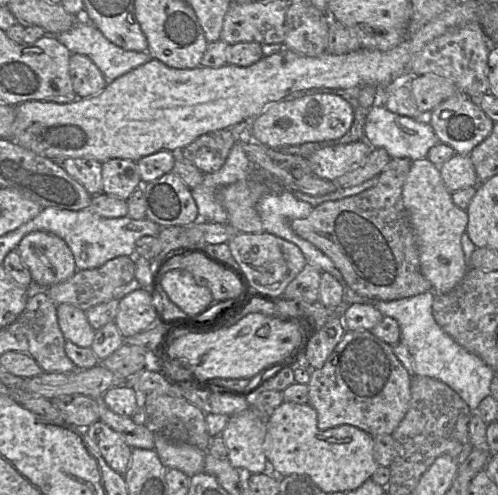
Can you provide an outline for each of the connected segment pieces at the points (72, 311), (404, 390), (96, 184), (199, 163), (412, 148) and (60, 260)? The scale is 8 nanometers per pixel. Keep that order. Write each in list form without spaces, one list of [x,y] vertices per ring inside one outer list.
[[[63,303],[57,305],[57,318],[66,341],[83,348],[91,347],[96,331],[88,322],[86,311]]]
[[[356,330],[356,331],[346,331],[339,341],[339,343],[335,346],[333,352],[327,358],[325,364],[322,368],[316,369],[310,376],[310,380],[308,383],[308,391],[309,391],[309,404],[316,410],[317,412],[317,420],[318,420],[318,428],[320,430],[327,430],[329,428],[333,428],[340,425],[352,425],[358,427],[372,437],[381,435],[381,434],[392,434],[393,431],[397,428],[399,423],[404,418],[410,404],[411,400],[411,378],[413,375],[410,375],[401,362],[397,359],[393,352],[392,345],[387,344],[382,341],[378,337],[376,337],[370,330]]]
[[[67,158],[61,162],[65,171],[91,195],[102,190],[102,163],[92,158]]]
[[[229,129],[216,130],[195,139],[184,147],[178,156],[190,161],[202,173],[214,173],[224,165],[234,143],[235,137]]]
[[[378,102],[367,110],[364,140],[372,148],[383,148],[391,159],[407,158],[411,161],[425,159],[429,149],[440,141],[426,118],[413,119],[389,111]]]
[[[31,232],[23,237],[17,250],[35,288],[47,289],[62,283],[77,271],[70,248],[52,233]]]

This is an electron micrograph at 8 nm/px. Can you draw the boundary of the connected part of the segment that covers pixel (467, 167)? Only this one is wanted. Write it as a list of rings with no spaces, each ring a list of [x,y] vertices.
[[[454,154],[439,166],[439,172],[445,187],[450,192],[478,186],[479,181],[469,155]]]

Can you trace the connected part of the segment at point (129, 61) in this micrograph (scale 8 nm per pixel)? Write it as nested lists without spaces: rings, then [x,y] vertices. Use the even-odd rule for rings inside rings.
[[[76,16],[78,20],[74,26],[63,33],[59,34],[45,34],[49,37],[57,39],[60,43],[66,46],[72,54],[82,54],[88,56],[93,63],[102,72],[106,80],[113,81],[129,71],[147,63],[151,57],[146,52],[127,51],[109,41],[96,26],[85,19],[80,19],[80,16]]]

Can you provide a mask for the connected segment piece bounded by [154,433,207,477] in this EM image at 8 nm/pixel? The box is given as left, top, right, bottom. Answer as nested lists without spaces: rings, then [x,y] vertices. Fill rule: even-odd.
[[[155,433],[154,451],[167,469],[177,469],[188,477],[204,472],[205,452],[196,446],[172,442],[164,435]]]

